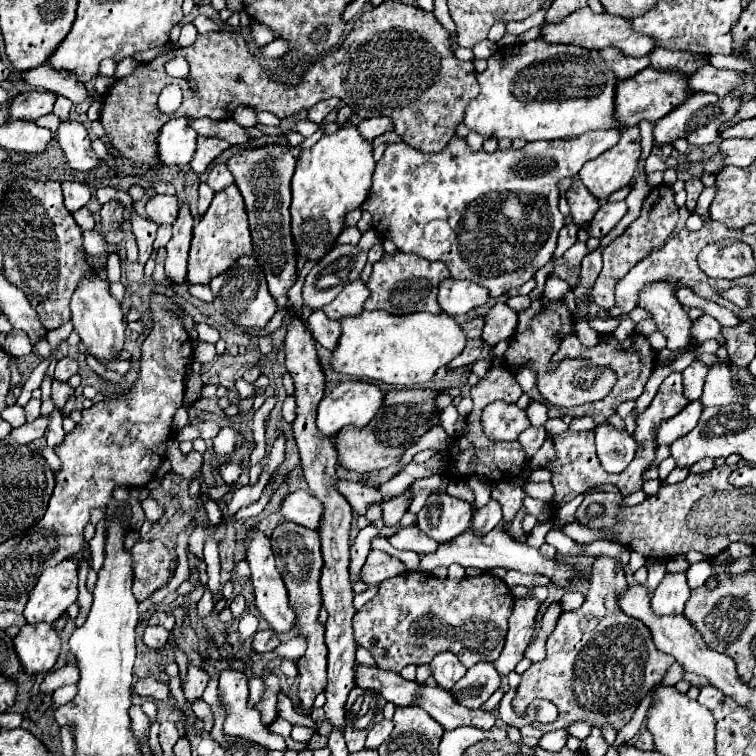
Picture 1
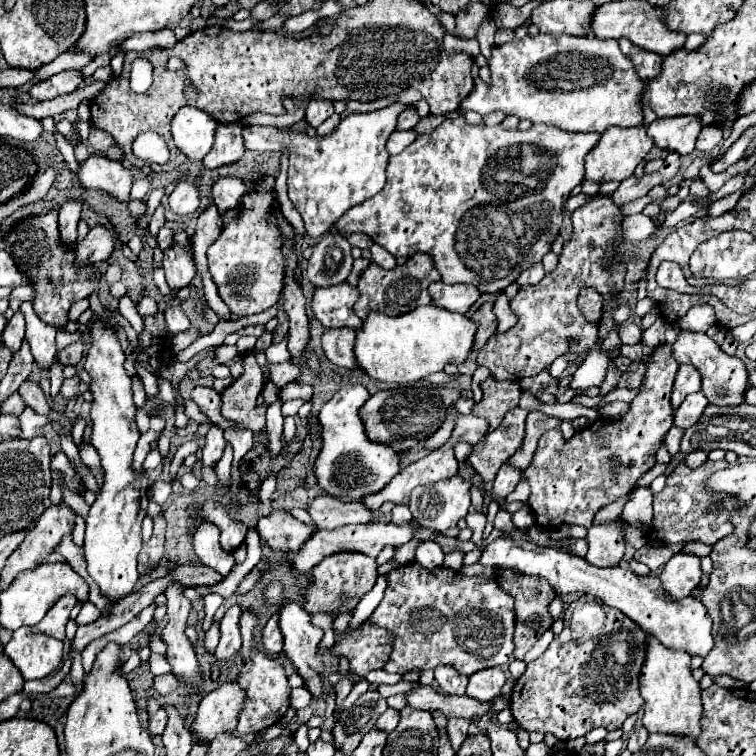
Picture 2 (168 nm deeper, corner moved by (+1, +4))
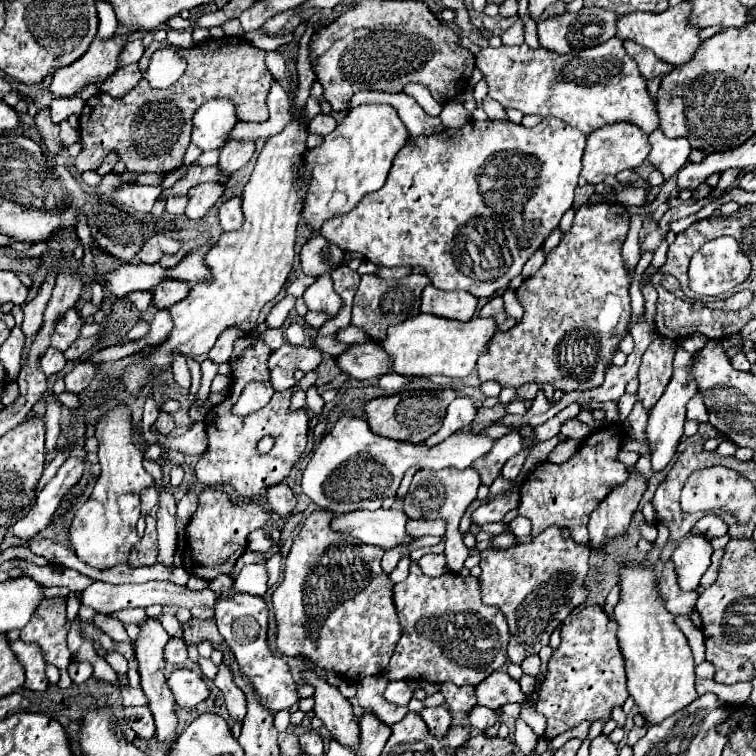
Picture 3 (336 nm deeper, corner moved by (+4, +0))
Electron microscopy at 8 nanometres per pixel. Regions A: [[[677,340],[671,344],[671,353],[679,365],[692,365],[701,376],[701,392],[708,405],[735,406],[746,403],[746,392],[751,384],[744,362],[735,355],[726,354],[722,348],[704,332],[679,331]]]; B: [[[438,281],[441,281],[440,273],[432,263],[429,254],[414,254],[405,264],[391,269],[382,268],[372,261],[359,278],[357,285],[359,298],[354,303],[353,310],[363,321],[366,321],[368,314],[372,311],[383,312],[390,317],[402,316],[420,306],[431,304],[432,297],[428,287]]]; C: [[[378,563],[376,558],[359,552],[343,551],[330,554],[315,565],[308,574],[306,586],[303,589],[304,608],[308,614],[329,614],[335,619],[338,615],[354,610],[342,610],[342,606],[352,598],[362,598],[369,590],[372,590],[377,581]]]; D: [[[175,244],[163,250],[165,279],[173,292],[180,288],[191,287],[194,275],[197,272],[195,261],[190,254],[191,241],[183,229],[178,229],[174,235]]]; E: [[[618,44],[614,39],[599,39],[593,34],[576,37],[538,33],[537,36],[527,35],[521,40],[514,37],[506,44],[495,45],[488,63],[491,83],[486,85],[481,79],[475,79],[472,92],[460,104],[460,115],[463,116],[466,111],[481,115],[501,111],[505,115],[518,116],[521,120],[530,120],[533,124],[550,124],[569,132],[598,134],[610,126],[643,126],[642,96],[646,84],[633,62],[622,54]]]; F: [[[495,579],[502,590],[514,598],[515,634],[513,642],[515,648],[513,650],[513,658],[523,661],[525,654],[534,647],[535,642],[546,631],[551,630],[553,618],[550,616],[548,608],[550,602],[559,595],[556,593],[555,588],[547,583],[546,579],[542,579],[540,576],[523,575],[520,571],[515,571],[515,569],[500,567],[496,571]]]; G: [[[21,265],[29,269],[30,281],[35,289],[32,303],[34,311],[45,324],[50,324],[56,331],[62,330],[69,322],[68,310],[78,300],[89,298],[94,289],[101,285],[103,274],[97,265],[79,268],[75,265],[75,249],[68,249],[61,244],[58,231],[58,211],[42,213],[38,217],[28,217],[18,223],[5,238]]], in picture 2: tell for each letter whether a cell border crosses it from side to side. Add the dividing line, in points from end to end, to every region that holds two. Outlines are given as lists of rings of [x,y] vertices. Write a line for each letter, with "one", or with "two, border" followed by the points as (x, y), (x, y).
A: one
B: one
C: one
D: one
E: one
F: one
G: one

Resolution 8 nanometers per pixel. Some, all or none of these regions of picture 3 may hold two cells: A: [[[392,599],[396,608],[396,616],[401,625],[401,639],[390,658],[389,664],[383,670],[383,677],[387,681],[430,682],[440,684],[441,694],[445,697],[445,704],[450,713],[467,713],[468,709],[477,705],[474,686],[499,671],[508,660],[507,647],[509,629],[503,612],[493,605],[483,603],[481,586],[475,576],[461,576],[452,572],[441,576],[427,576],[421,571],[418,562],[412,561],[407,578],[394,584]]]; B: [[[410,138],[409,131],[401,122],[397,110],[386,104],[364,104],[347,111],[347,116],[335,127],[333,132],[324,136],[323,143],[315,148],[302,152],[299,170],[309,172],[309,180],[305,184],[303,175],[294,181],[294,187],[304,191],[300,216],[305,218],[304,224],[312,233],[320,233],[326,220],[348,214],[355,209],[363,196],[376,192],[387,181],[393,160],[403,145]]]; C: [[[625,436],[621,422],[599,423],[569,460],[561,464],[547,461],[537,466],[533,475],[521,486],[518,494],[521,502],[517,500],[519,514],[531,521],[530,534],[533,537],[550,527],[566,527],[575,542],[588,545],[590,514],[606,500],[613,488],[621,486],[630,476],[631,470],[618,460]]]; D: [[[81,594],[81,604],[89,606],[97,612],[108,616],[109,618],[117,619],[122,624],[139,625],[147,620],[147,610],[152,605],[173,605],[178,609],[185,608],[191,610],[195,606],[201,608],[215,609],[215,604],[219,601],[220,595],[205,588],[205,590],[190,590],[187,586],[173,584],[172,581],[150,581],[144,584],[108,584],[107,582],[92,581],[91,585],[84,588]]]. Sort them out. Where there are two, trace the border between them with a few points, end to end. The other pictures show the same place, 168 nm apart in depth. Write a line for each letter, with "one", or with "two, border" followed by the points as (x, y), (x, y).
A: two, border (440, 684), (444, 681), (451, 681), (460, 686), (467, 684), (473, 687)
B: one
C: one
D: two, border (145, 608), (140, 605), (126, 607), (112, 611), (108, 616)

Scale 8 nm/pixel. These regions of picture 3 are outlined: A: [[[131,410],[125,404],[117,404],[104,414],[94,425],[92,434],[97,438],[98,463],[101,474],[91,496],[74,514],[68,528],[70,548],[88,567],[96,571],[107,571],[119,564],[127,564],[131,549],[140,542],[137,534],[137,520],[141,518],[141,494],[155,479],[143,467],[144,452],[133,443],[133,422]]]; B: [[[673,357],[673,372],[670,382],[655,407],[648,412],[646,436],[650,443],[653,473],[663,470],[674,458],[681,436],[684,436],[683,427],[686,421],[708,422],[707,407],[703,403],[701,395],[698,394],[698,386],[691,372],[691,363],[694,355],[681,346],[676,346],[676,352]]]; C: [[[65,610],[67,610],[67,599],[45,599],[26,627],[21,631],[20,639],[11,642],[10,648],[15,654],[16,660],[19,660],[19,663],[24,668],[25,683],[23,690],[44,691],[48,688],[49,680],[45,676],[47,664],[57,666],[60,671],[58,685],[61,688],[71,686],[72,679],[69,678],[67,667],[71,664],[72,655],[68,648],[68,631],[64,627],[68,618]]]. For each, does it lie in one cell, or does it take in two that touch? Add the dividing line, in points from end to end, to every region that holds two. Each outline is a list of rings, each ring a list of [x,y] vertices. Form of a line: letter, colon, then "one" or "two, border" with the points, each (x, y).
A: one
B: two, border (697, 392), (685, 405), (686, 420)
C: two, border (20, 639), (36, 643), (48, 663)

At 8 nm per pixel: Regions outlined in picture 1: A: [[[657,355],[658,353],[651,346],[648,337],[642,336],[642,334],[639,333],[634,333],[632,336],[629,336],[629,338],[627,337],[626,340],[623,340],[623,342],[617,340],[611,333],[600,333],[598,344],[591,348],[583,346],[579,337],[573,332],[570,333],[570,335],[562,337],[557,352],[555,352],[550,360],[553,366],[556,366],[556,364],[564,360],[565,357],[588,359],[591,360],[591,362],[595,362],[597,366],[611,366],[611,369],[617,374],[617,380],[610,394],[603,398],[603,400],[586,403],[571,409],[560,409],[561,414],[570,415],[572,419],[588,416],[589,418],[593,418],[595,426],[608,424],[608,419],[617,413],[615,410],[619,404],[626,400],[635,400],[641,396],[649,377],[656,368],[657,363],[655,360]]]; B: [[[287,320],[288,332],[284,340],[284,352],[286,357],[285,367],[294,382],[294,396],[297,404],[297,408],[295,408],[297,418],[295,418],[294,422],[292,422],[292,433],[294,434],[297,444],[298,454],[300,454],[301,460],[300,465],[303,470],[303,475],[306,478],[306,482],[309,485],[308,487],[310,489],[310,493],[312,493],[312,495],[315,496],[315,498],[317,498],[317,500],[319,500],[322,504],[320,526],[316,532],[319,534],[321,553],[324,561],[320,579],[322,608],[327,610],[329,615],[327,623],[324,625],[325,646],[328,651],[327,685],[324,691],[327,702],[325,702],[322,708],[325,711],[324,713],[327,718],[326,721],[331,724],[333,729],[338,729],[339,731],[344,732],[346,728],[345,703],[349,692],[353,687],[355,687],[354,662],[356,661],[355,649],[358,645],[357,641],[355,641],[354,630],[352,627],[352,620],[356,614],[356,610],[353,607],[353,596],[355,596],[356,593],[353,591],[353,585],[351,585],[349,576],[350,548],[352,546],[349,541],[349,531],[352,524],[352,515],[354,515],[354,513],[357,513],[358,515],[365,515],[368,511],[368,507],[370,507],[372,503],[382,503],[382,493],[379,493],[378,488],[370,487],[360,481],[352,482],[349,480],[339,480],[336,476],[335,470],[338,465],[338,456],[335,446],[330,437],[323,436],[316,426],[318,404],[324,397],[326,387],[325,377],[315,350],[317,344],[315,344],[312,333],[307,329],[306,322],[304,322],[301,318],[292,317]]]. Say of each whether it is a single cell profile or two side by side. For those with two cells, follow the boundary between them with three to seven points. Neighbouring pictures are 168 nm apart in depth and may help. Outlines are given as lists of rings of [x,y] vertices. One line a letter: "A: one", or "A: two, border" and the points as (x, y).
A: one
B: two, border (338, 479), (335, 482), (335, 488), (354, 512)

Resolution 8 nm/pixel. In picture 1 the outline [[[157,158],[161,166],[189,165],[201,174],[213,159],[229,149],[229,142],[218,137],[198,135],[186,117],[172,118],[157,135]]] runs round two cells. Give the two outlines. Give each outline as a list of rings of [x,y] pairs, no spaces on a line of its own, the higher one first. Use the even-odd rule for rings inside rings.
[[[186,117],[172,118],[157,135],[157,158],[161,166],[188,165],[193,159],[198,134]]]
[[[198,135],[194,156],[188,165],[193,172],[201,174],[207,170],[213,159],[220,156],[229,147],[229,142],[226,140],[221,140],[218,137]]]

